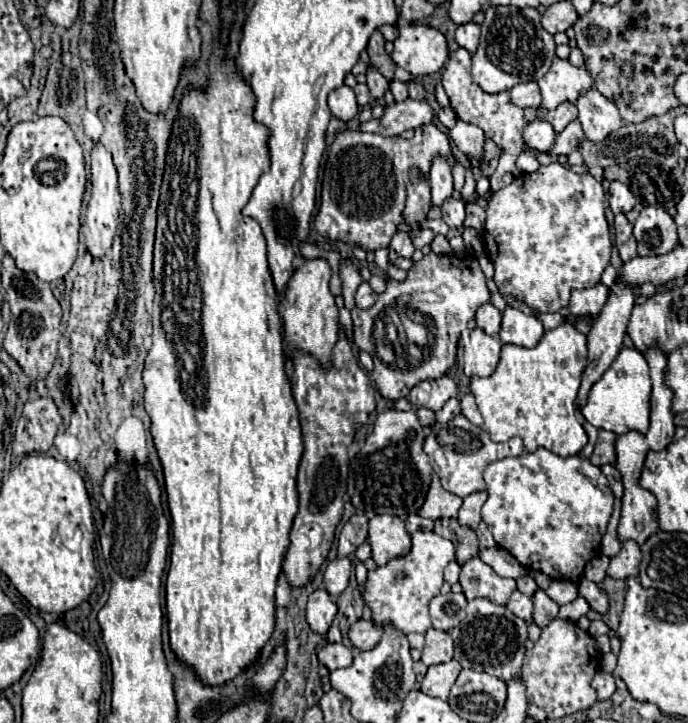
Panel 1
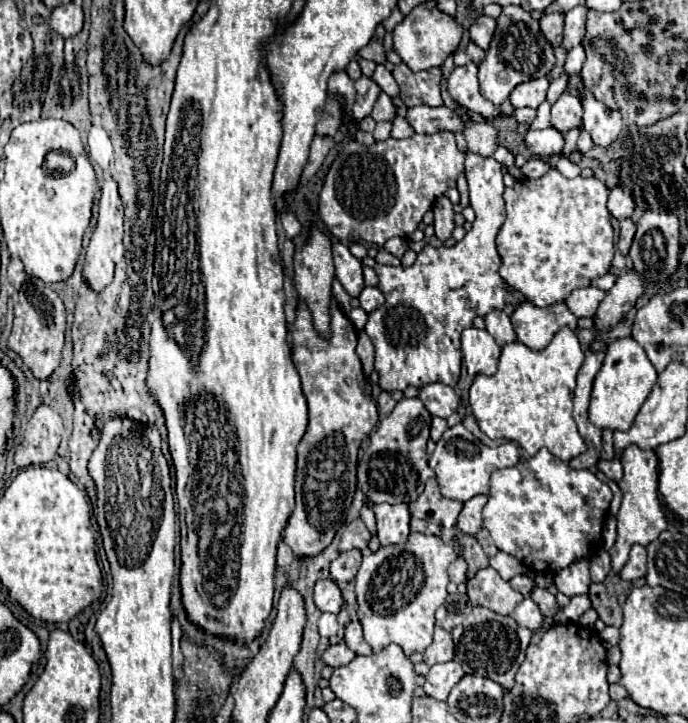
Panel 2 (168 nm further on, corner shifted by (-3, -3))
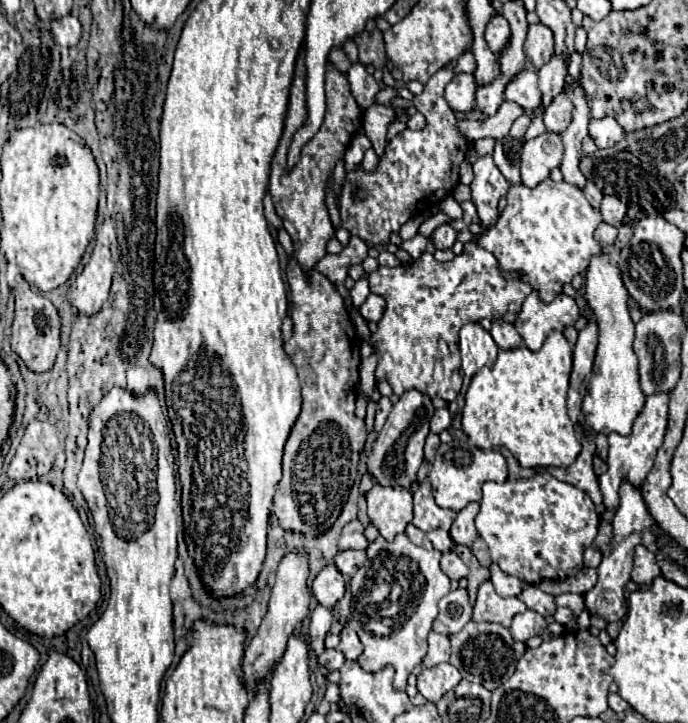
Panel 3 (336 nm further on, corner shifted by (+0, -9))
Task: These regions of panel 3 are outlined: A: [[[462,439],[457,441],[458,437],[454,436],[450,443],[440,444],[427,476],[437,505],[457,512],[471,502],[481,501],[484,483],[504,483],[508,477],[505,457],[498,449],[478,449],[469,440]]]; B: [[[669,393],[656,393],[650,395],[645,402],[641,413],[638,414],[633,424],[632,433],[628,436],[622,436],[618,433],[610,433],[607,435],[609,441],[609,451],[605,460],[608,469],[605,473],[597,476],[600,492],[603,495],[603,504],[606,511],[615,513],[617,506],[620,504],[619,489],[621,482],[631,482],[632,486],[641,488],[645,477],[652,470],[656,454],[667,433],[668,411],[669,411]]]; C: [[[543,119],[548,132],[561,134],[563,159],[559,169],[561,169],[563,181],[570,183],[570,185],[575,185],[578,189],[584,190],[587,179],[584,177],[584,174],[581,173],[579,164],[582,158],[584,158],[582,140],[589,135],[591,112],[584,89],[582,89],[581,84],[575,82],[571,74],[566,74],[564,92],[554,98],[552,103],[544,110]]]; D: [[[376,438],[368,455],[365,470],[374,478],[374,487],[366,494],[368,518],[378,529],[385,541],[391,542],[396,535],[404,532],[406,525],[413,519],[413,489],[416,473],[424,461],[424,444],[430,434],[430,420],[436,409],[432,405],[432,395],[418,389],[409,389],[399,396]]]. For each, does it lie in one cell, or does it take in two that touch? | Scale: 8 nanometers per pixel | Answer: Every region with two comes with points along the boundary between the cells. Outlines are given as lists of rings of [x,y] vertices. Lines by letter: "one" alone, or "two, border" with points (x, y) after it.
A: one
B: one
C: two, border (563, 93), (571, 102), (572, 109), (571, 121), (560, 133)
D: two, border (374, 482), (384, 485), (400, 484), (411, 488)

